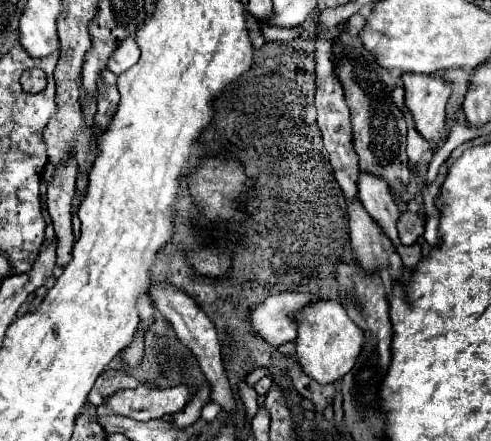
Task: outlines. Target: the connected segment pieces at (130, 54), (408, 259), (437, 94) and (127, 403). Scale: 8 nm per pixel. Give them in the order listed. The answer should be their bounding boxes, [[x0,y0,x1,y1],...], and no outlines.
[[107,37,139,75],[397,245,421,269],[401,73,451,145],[103,385,191,421]]

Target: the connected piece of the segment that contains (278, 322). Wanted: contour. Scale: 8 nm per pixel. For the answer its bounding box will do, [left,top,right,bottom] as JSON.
[247,291,317,347]

